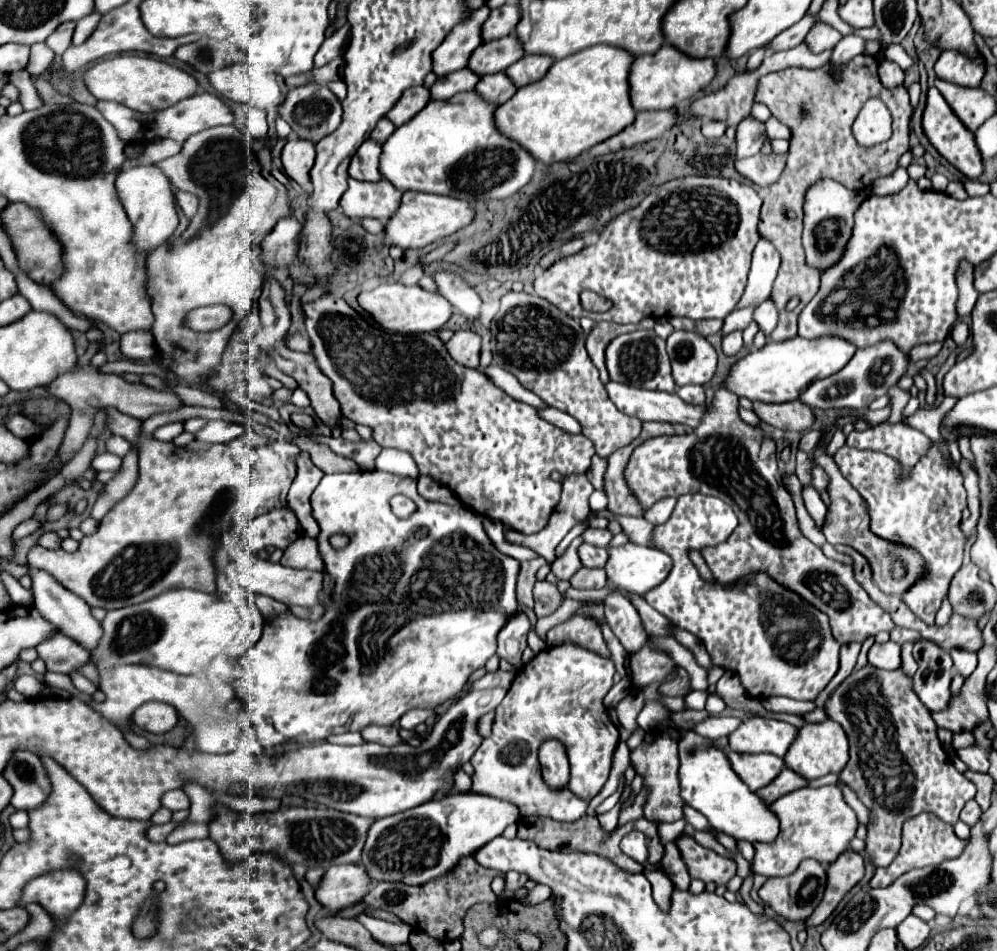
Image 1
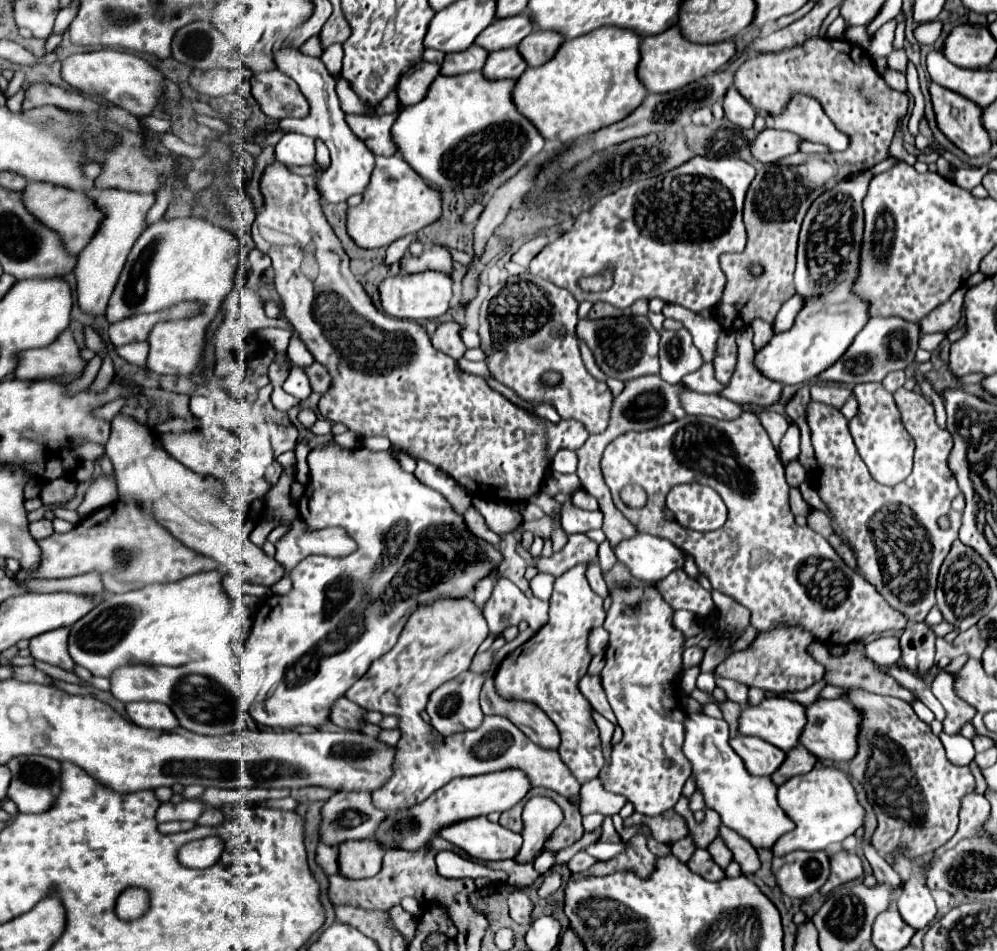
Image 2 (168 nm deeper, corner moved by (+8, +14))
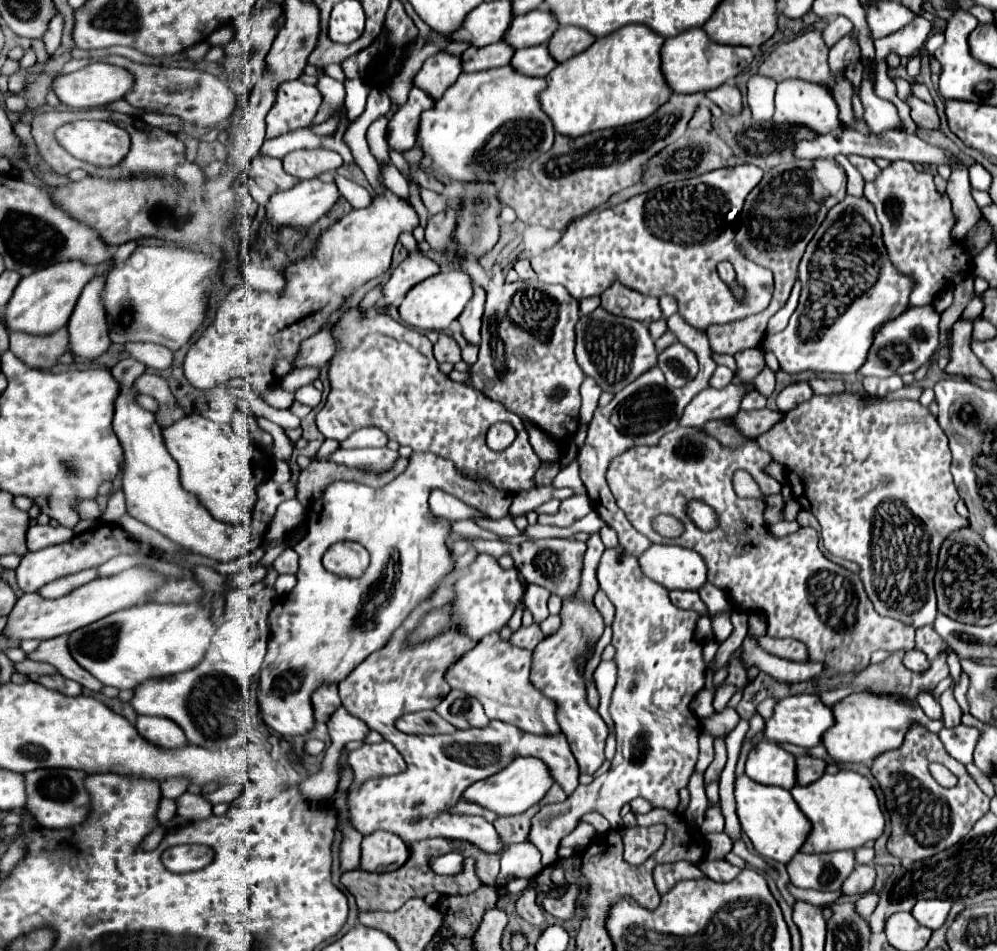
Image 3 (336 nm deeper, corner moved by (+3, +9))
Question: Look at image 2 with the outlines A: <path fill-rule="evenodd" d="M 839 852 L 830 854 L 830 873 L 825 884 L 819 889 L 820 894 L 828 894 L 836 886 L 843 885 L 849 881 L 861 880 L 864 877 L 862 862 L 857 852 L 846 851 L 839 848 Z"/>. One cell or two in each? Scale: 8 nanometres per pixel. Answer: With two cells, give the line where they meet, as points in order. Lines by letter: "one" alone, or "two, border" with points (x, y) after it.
A: one

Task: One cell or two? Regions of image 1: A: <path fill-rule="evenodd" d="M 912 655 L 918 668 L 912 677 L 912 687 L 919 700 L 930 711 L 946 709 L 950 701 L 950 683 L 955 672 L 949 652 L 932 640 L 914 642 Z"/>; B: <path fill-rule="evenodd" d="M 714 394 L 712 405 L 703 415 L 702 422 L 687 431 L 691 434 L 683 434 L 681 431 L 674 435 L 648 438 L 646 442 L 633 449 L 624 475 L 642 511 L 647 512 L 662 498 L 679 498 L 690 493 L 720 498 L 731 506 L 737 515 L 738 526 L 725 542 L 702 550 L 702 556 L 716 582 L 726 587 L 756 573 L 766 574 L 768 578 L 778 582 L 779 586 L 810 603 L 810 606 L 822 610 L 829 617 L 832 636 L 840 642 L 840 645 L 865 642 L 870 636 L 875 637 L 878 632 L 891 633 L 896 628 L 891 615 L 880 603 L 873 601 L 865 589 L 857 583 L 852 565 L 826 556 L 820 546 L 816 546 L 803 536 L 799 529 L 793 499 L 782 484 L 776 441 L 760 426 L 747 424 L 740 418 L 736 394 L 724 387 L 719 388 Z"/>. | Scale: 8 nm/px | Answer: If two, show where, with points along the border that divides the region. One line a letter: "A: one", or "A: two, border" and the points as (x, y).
A: one
B: one

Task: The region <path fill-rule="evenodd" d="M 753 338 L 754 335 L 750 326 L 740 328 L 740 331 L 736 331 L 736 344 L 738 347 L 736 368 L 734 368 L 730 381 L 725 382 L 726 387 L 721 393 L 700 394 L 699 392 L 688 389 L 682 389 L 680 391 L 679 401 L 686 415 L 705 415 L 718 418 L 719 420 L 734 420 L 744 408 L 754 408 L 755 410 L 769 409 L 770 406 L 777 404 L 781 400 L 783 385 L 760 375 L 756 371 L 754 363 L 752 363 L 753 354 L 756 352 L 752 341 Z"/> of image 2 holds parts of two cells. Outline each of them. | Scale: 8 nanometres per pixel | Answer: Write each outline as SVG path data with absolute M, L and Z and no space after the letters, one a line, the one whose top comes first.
M750 326L736 331L738 347L736 368L734 368L730 381L725 382L726 387L721 391L720 396L744 408L769 409L770 406L781 400L783 385L768 380L756 371L752 363L753 354L756 352L753 338Z
M682 389L679 401L686 415L712 416L719 420L734 420L744 410L744 407L720 396L720 393L700 394L692 390Z

